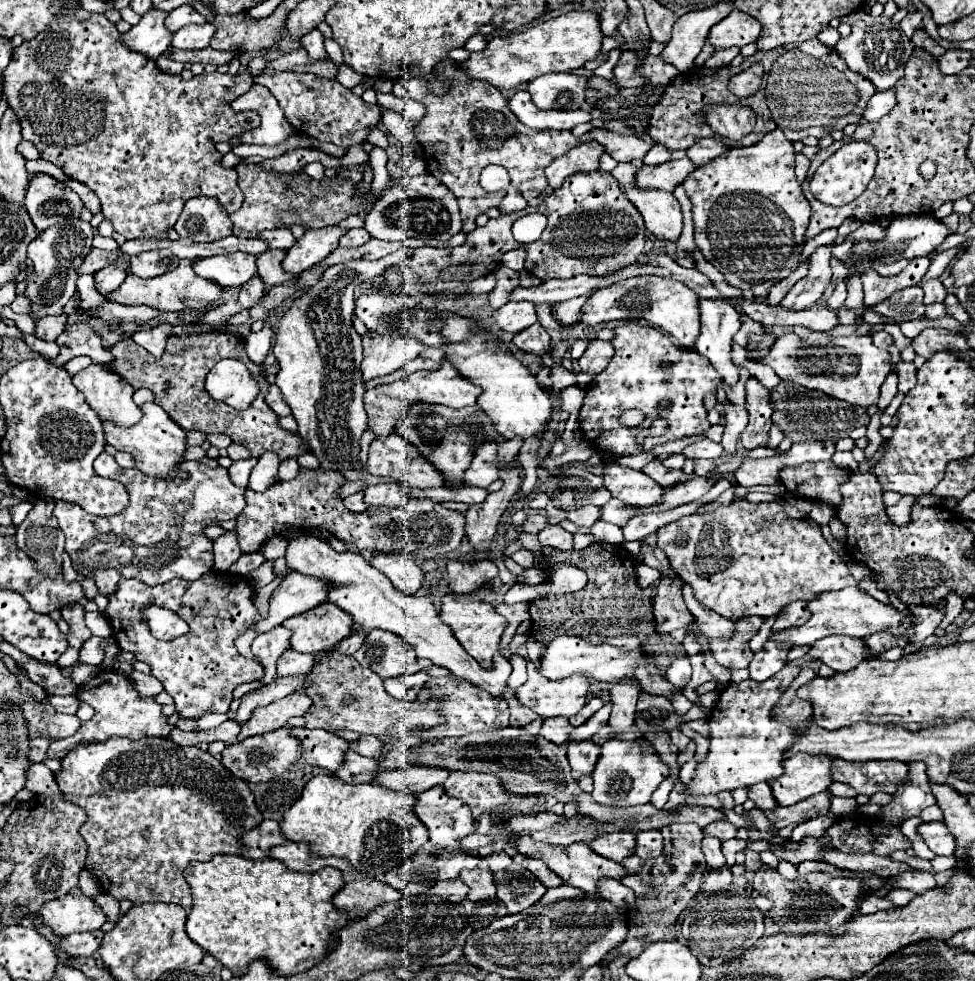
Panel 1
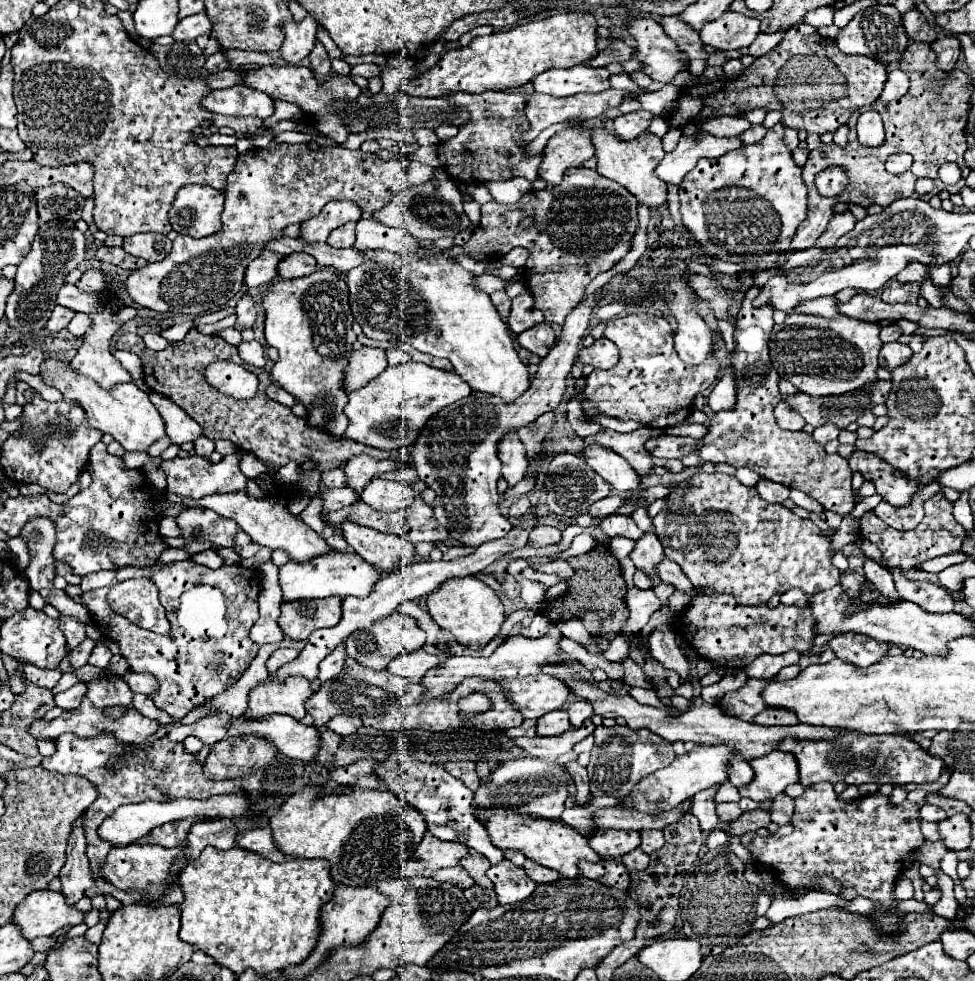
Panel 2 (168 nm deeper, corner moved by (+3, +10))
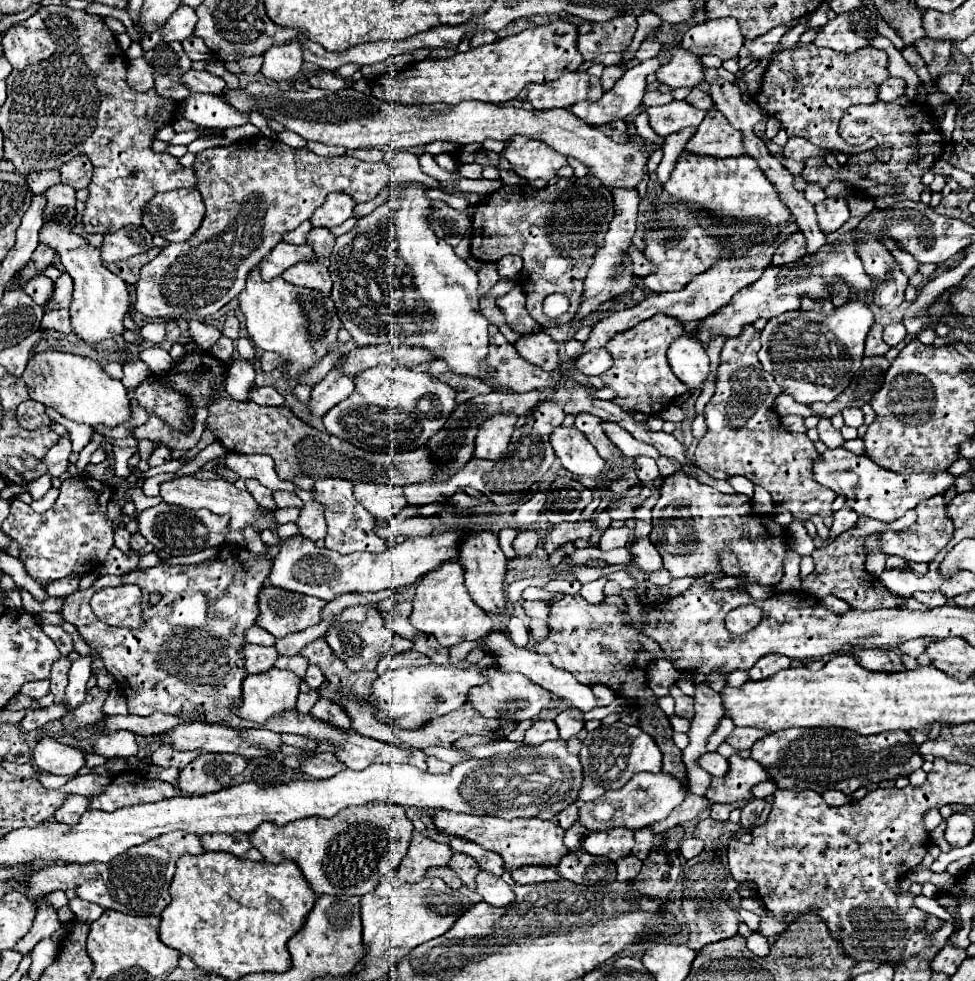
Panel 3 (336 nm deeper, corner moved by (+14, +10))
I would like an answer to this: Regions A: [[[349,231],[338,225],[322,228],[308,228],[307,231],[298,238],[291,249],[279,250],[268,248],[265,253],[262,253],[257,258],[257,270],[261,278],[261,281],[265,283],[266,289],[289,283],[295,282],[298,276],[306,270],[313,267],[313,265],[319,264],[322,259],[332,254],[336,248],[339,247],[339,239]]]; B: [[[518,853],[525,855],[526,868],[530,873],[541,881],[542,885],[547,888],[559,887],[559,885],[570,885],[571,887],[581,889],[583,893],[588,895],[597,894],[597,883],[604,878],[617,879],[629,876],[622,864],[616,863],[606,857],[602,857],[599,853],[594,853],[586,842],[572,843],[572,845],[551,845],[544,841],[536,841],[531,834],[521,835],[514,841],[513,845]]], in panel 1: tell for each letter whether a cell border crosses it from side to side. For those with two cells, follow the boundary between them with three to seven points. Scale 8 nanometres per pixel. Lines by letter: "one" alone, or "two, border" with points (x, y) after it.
A: two, border (287, 252), (281, 261), (281, 266), (292, 275), (297, 276)
B: two, border (528, 858), (539, 858), (563, 883)

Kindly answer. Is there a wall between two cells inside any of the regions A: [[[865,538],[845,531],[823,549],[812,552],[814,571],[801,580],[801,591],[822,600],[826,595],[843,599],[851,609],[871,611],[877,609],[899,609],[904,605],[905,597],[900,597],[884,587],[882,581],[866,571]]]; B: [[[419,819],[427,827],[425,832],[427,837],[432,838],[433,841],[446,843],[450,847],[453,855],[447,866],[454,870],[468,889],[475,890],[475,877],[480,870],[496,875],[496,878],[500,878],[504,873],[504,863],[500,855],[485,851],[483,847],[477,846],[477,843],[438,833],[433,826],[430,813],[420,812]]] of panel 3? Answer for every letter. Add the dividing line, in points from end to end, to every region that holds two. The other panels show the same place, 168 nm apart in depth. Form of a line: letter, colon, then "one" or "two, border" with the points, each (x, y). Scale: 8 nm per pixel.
A: one
B: two, border (453, 853), (464, 852), (475, 861), (480, 869)

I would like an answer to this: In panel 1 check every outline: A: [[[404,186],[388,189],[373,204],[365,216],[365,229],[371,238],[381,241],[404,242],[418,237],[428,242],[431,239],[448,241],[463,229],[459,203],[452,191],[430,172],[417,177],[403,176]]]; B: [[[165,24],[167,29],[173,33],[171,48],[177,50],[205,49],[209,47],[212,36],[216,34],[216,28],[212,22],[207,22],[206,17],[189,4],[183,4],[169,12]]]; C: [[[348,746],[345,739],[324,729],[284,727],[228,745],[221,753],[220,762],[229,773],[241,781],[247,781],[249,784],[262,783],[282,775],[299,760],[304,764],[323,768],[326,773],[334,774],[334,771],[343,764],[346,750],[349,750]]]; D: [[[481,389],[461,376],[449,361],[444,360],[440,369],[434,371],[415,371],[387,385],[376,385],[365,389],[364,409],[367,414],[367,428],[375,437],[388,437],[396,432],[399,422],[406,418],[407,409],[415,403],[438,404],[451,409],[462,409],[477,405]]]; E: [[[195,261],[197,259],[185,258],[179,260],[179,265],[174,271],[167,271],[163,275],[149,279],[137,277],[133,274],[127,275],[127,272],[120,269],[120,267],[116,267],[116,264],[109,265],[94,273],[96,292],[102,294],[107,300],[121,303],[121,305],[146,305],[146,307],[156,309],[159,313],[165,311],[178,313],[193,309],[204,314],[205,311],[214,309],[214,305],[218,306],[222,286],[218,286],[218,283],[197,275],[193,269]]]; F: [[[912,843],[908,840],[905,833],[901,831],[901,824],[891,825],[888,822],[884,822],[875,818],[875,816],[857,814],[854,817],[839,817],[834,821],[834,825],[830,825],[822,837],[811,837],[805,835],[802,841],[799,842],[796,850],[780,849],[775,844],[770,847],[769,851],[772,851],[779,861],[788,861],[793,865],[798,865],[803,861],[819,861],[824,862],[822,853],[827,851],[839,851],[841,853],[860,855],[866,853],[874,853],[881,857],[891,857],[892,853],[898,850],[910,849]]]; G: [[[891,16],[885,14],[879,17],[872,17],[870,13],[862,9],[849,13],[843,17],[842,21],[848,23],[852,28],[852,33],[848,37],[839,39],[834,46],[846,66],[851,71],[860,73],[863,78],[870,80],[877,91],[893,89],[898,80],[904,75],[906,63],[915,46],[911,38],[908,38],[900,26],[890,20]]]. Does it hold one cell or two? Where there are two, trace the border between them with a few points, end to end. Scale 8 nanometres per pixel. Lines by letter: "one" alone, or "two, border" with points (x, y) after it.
A: one
B: two, border (207, 22), (201, 24), (191, 23), (182, 26), (173, 34)
C: two, border (288, 727), (288, 732), (299, 742), (301, 759)
D: one
E: two, border (127, 275), (117, 287), (107, 298)
F: one
G: one

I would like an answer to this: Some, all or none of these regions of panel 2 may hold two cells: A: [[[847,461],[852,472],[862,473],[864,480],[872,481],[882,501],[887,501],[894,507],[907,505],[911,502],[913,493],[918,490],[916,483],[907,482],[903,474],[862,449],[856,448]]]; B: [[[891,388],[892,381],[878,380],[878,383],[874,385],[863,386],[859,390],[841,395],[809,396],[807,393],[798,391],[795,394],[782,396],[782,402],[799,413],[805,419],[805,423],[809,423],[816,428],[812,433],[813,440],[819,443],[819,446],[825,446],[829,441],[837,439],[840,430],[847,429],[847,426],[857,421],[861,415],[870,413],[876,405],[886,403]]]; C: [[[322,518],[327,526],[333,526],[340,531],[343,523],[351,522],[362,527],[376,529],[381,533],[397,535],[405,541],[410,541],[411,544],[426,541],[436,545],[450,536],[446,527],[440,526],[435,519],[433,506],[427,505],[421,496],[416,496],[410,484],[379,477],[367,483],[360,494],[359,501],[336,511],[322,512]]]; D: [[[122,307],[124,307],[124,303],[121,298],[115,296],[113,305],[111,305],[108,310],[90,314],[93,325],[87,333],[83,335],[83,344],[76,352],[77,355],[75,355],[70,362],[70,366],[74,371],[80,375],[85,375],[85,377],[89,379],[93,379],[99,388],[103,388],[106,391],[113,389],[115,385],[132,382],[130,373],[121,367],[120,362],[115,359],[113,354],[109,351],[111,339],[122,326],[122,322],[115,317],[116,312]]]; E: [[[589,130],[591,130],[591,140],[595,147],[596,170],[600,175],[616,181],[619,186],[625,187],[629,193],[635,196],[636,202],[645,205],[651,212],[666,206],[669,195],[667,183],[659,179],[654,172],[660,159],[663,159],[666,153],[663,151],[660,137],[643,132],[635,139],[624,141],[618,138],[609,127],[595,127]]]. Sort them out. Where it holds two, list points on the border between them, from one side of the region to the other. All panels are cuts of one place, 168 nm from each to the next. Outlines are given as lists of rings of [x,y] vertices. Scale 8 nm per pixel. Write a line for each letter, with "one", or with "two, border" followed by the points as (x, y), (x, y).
A: one
B: two, border (815, 427), (832, 422), (839, 430)
C: two, border (415, 495), (412, 503), (401, 511), (378, 510), (363, 500), (359, 500)
D: one
E: one

